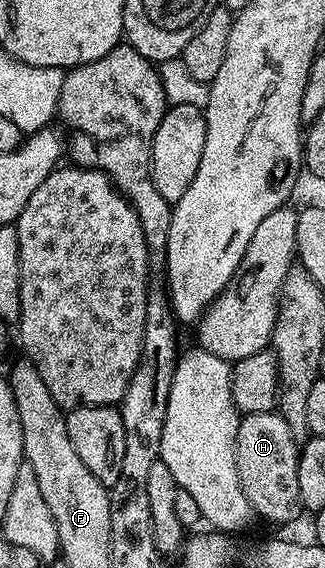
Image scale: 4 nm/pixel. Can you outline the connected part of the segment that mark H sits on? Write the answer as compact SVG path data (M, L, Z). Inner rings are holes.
M279 411L240 416L235 444L237 475L241 479L241 491L245 491L245 499L249 499L256 518L264 517L275 525L287 525L304 512L301 487L297 487L299 450L289 424Z

